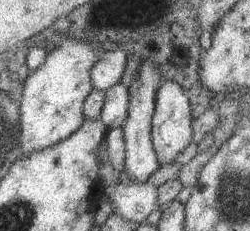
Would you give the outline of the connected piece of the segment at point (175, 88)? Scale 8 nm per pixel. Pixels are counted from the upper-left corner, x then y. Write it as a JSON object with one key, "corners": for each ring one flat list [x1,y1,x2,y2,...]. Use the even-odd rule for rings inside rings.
{"corners":[[163,79,156,92,155,110,152,116,151,139,160,166,167,166,192,142,193,113,188,97,176,81]]}

